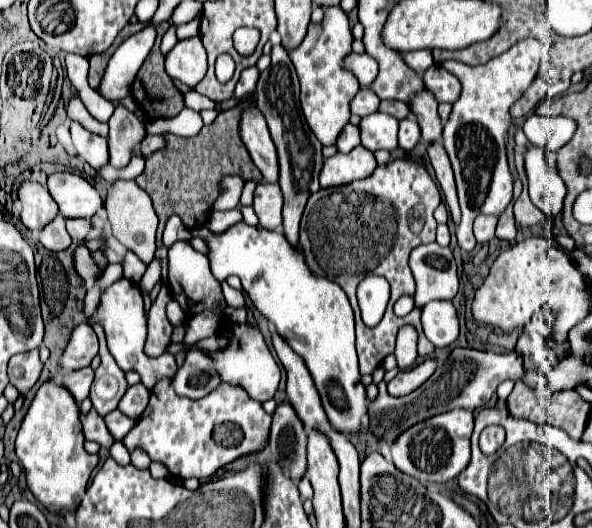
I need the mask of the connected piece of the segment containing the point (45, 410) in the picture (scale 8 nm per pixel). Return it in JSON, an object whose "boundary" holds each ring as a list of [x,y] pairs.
{"boundary":[[[54,378],[40,384],[22,428],[16,438],[16,456],[26,470],[28,486],[32,494],[50,510],[64,512],[76,510],[82,494],[86,492],[92,470],[98,464],[98,456],[84,450],[84,432],[80,422],[80,410],[68,388]]]}

